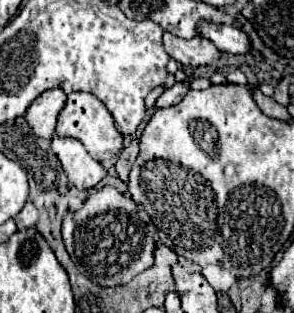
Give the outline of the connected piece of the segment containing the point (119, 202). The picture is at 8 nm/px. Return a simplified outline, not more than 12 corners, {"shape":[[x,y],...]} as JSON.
{"shape":[[115,187],[63,219],[77,269],[101,287],[153,265],[157,233]]}

